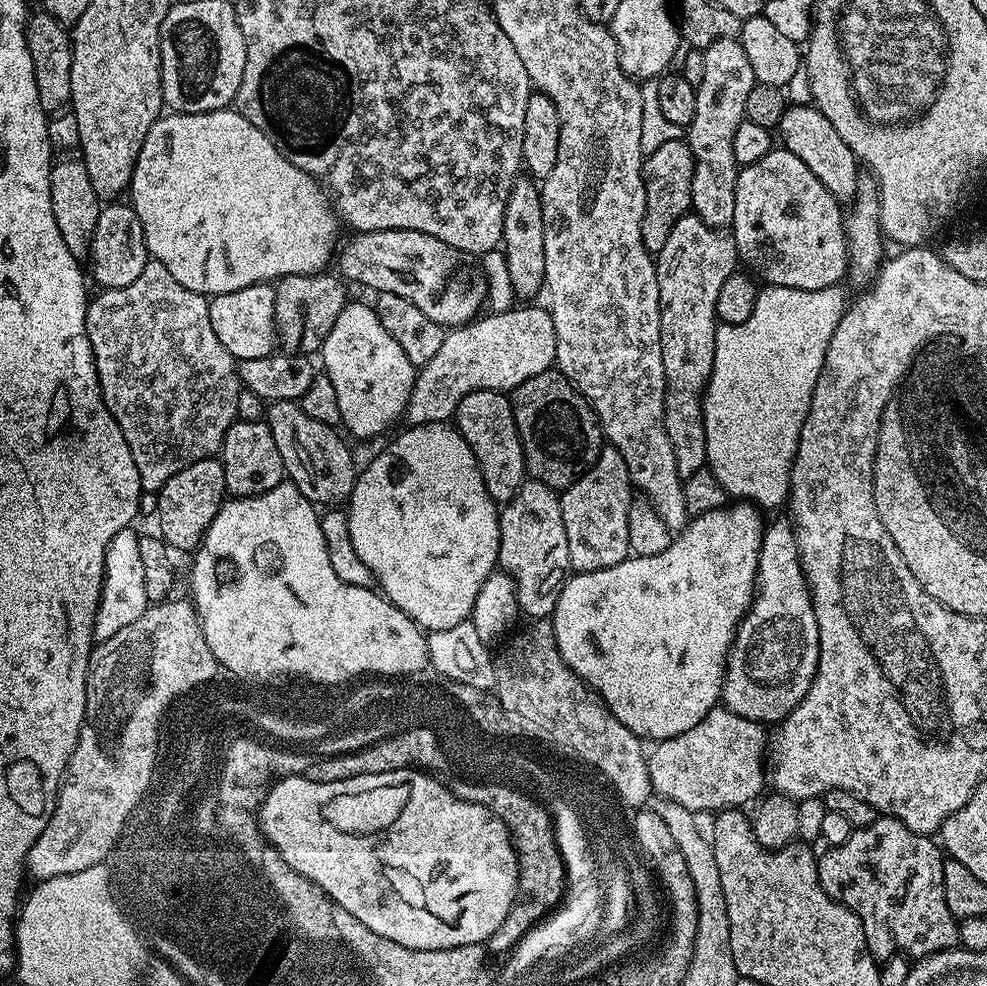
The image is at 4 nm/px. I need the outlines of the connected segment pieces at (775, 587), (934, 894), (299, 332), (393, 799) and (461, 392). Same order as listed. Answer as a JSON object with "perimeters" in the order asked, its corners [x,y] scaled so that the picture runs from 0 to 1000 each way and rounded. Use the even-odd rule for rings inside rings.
{"perimeters":[[[[797,526],[790,527],[783,535],[777,537],[776,547],[770,553],[762,615],[750,630],[746,648],[742,650],[742,658],[738,660],[738,675],[732,699],[733,717],[757,730],[765,730],[775,736],[785,735],[811,715],[825,692],[830,670],[831,644],[827,620],[823,614],[823,598],[811,575],[811,558],[806,553],[804,537]]],[[[892,828],[883,837],[864,842],[857,854],[843,859],[835,868],[830,869],[829,879],[831,900],[835,905],[871,932],[879,965],[884,971],[900,972],[907,966],[921,966],[924,972],[935,972],[955,966],[957,961],[970,956],[971,933],[963,927],[963,919],[958,919],[958,907],[954,899],[954,860],[944,848],[930,846],[904,828]]],[[[321,278],[319,280],[287,280],[279,285],[280,319],[286,334],[286,345],[293,349],[293,354],[304,359],[323,358],[330,347],[330,339],[342,327],[342,318],[355,307],[355,300],[349,291],[350,285],[343,279]]],[[[408,779],[407,781],[395,781],[387,785],[367,785],[359,789],[351,789],[342,793],[318,793],[311,785],[294,787],[288,790],[281,790],[279,794],[271,801],[271,807],[267,808],[266,815],[261,820],[262,838],[271,853],[284,864],[284,868],[290,873],[300,884],[304,884],[310,891],[316,894],[321,902],[327,906],[328,909],[333,911],[340,917],[345,917],[351,923],[365,932],[371,939],[379,946],[387,948],[392,952],[397,952],[401,956],[405,956],[409,960],[421,961],[425,965],[444,963],[445,961],[463,961],[464,959],[472,959],[473,957],[489,958],[493,954],[496,947],[501,947],[501,943],[505,943],[505,939],[509,939],[509,935],[513,931],[513,927],[521,919],[521,914],[525,909],[525,898],[527,896],[527,877],[523,871],[523,860],[519,857],[519,850],[515,847],[515,840],[503,828],[498,819],[494,820],[490,815],[481,815],[478,811],[469,811],[466,807],[461,807],[454,799],[449,799],[444,792],[441,791],[441,786],[435,785],[430,781],[422,781],[420,779]]],[[[520,310],[514,316],[492,318],[476,329],[467,329],[457,334],[450,342],[448,355],[444,355],[444,359],[440,359],[440,363],[436,363],[436,367],[432,367],[432,371],[422,376],[421,390],[411,419],[412,429],[448,430],[457,427],[462,421],[462,414],[476,399],[496,397],[518,400],[525,391],[529,391],[529,387],[556,376],[563,368],[563,340],[559,318],[554,311],[539,311],[543,310]]]]}

